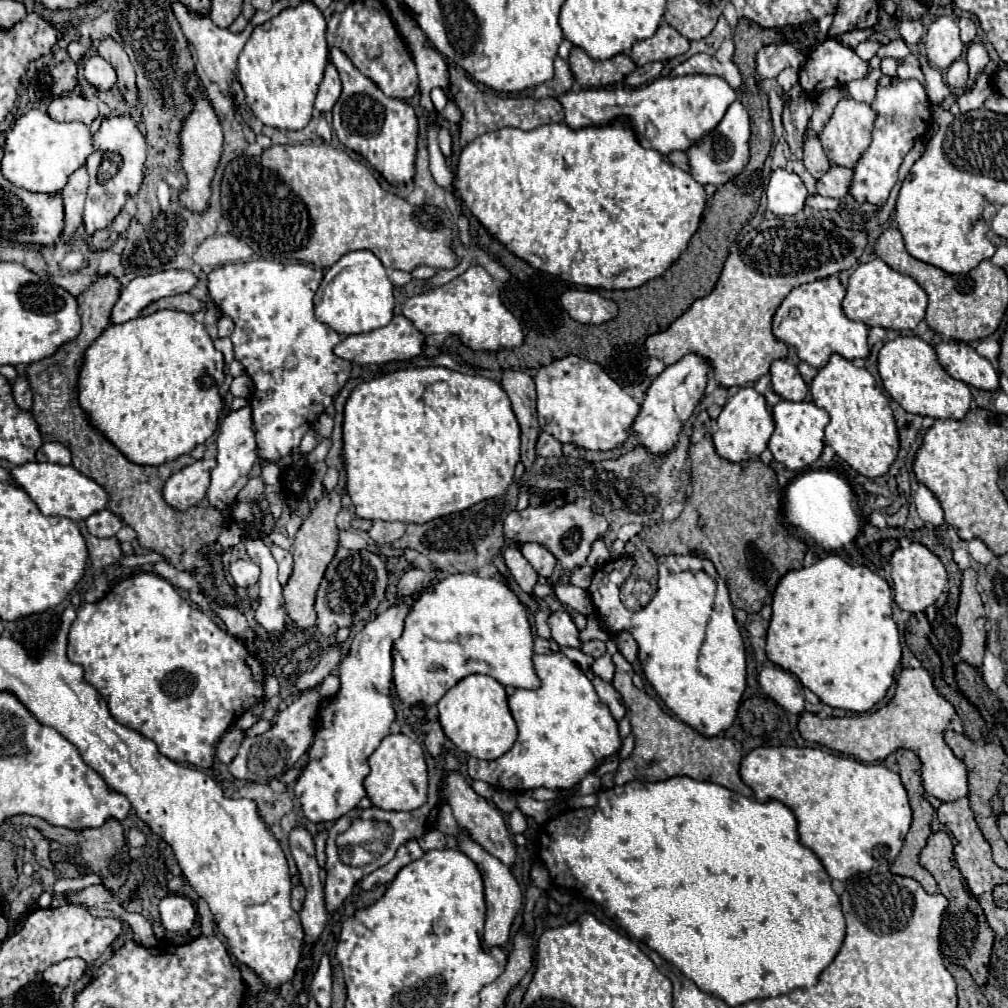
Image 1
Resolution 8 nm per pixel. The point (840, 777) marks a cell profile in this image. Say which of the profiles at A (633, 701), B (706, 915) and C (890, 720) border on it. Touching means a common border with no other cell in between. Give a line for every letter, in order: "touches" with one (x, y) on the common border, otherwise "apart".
A: touches (742, 779)
B: touches (797, 831)
C: touches (845, 754)

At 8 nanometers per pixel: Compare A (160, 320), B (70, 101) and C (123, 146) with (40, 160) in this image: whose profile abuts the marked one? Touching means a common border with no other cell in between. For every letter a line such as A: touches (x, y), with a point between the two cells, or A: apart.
A: apart
B: touches (64, 121)
C: touches (93, 150)

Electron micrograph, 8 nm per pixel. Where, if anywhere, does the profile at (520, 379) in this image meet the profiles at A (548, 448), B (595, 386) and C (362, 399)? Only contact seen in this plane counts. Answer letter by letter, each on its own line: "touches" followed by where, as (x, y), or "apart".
A: touches (535, 443)
B: touches (535, 404)
C: touches (511, 405)

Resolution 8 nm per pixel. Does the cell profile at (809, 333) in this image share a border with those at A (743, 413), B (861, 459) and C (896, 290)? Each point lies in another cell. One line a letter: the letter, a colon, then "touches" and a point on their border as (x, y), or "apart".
A: apart
B: touches (839, 355)
C: touches (849, 317)

